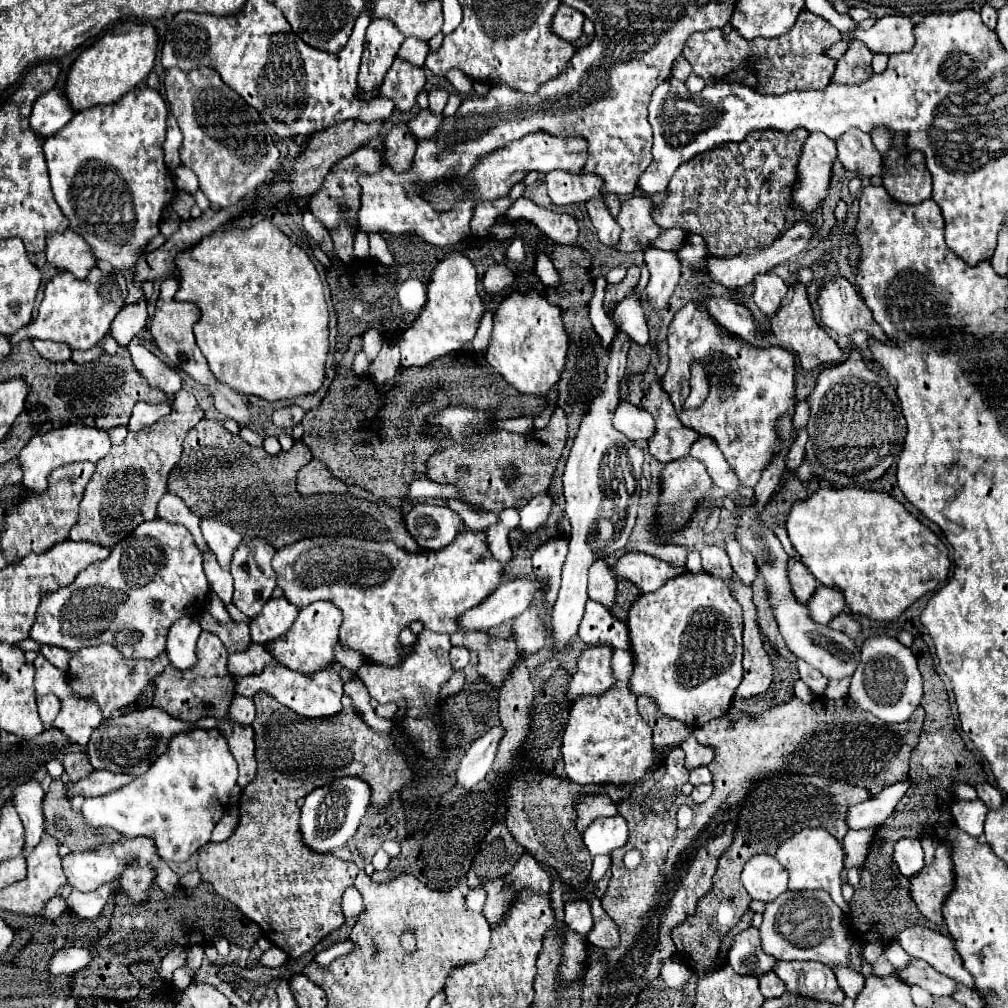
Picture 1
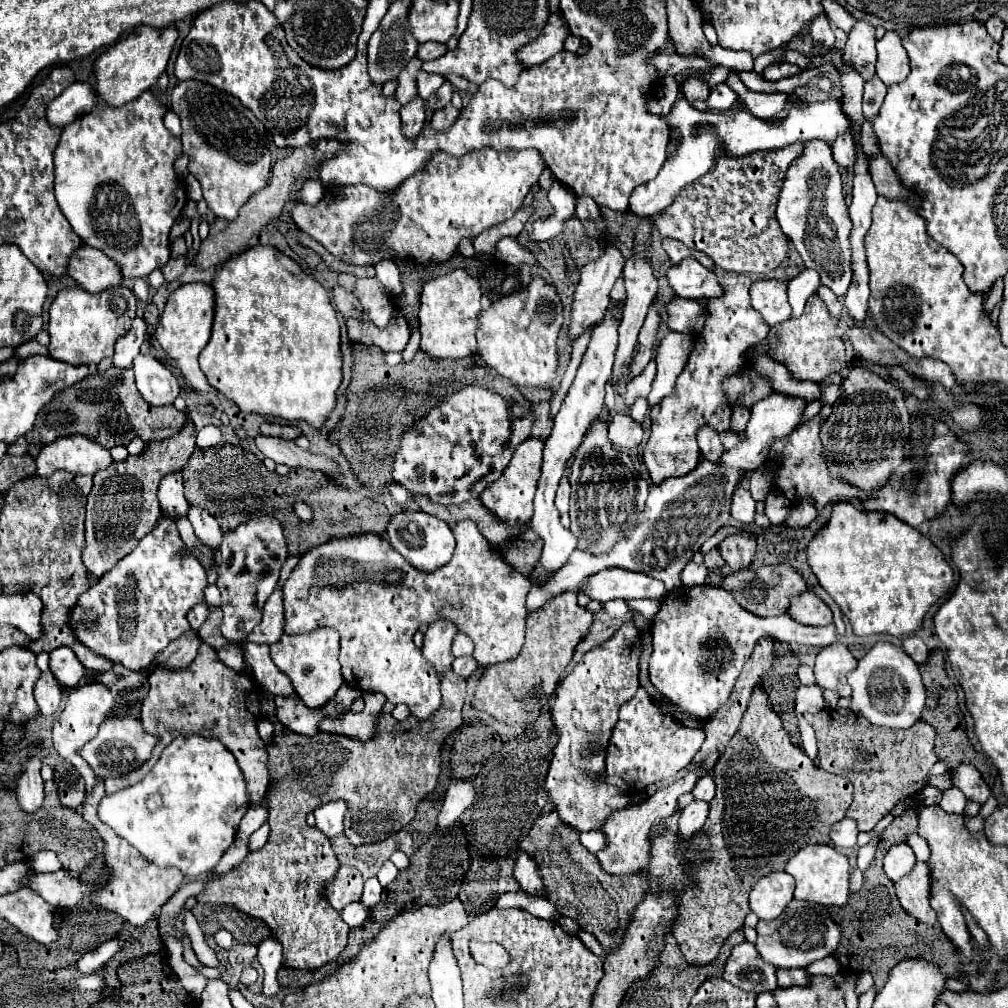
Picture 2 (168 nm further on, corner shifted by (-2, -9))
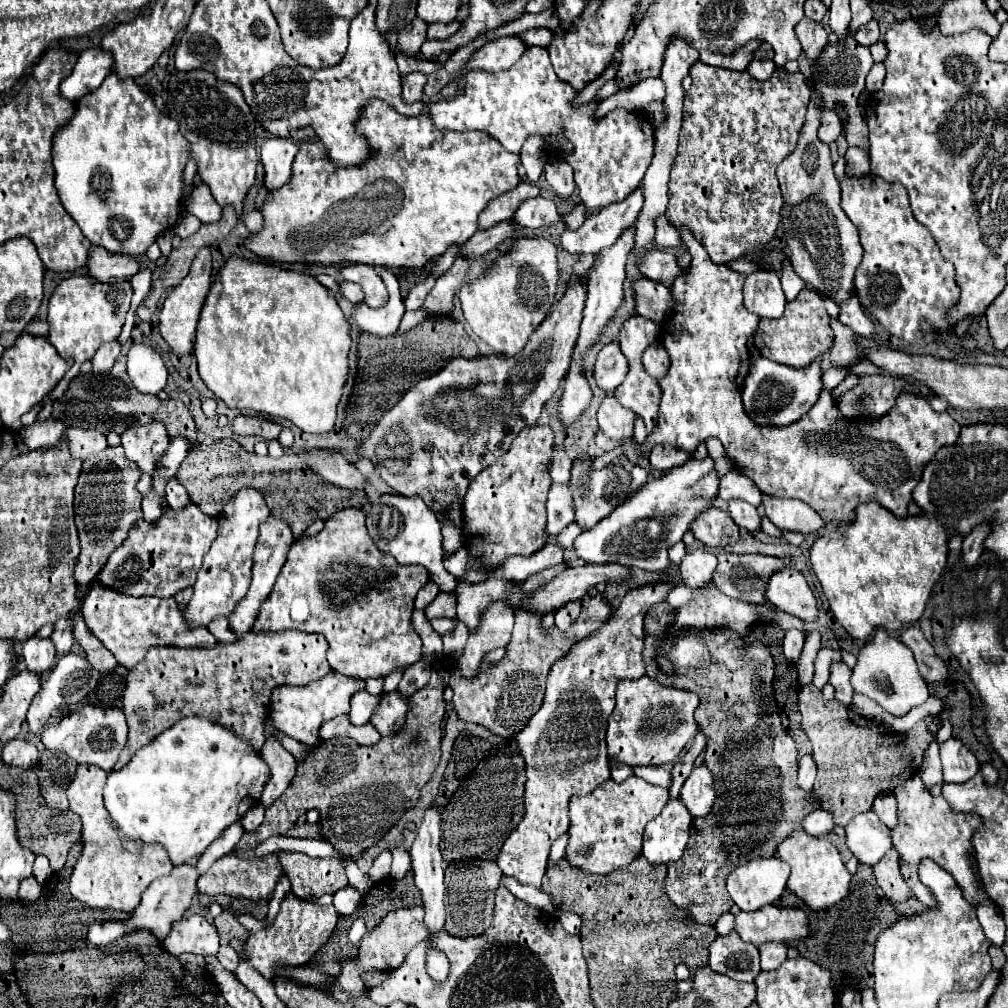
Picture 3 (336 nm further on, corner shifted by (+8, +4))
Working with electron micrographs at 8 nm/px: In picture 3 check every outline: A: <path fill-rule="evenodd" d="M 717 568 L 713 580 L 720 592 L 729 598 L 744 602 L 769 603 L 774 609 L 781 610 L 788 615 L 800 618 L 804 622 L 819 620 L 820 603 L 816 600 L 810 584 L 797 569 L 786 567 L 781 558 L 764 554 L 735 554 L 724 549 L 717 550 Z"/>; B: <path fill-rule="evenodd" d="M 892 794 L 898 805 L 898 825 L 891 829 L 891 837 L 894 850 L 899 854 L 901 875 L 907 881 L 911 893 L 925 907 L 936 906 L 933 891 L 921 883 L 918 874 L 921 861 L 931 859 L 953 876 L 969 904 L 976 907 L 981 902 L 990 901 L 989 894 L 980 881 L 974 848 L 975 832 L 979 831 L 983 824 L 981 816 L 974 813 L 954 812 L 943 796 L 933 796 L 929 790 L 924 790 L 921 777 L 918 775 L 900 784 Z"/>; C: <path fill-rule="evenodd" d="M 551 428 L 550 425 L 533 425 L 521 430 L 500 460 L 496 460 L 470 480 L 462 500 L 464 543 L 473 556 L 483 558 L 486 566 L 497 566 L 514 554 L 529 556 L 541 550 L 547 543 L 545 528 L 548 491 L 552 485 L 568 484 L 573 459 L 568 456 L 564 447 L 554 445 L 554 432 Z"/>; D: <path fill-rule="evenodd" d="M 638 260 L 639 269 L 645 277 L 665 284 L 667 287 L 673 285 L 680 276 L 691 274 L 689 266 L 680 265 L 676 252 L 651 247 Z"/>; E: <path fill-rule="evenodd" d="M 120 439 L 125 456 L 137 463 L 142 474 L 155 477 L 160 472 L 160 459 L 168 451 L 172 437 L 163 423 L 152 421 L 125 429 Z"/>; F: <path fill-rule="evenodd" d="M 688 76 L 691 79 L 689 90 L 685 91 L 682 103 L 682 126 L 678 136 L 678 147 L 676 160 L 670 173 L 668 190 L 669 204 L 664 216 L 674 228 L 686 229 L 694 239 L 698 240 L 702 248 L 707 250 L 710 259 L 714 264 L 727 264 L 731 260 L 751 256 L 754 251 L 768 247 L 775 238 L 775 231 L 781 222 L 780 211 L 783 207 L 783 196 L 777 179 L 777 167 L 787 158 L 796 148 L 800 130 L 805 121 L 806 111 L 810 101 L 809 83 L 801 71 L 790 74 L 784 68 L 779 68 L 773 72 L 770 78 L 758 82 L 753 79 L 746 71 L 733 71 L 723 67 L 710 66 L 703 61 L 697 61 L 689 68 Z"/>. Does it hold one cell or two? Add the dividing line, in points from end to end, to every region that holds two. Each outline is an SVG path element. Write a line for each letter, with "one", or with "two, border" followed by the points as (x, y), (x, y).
A: two, border (785, 567), (781, 567), (766, 583), (764, 596), (767, 601)
B: one
C: two, border (555, 446), (551, 453), (547, 471), (551, 485)
D: one
E: one
F: one

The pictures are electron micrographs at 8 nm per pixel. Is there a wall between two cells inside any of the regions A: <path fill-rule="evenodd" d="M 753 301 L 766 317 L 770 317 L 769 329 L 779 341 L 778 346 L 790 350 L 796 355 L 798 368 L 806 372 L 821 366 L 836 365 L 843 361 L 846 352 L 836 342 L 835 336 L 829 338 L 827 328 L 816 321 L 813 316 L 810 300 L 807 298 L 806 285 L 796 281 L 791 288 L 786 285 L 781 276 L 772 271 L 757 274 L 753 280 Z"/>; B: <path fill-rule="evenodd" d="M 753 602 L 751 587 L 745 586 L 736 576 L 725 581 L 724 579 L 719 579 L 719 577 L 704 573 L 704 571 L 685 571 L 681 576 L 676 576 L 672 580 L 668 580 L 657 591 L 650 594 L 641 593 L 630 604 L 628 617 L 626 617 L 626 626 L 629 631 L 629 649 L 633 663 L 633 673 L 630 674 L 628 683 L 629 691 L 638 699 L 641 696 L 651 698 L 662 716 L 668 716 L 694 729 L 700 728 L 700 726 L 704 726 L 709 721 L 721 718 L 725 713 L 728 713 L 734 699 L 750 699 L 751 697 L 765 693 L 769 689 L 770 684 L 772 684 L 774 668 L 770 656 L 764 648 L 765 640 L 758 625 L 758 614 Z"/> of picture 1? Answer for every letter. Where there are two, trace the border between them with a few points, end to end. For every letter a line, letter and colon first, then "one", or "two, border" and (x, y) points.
A: two, border (791, 288), (788, 296), (771, 317)
B: two, border (728, 581), (731, 594), (741, 608), (742, 618), (743, 672), (734, 698)

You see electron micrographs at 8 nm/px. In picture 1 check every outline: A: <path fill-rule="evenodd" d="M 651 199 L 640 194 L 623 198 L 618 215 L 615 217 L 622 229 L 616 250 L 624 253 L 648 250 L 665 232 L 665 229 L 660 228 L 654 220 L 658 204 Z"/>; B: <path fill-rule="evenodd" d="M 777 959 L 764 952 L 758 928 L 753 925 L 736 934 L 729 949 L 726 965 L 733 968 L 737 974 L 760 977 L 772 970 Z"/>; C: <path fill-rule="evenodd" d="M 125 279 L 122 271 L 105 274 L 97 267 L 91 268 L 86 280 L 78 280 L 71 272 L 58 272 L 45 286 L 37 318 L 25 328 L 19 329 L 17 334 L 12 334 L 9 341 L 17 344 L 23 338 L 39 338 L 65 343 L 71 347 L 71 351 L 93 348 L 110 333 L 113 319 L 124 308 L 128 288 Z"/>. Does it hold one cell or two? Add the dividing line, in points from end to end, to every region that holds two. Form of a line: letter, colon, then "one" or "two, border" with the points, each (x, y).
A: one
B: one
C: one

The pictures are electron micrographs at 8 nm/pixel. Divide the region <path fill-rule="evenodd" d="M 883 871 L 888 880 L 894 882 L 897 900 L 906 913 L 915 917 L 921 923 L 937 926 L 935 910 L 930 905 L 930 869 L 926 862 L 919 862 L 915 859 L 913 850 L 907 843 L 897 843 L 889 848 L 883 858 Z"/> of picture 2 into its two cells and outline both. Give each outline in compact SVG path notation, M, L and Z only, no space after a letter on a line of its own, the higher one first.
M897 843L889 848L883 858L883 871L888 880L895 882L911 872L916 865L915 854L907 843Z
M919 861L910 873L894 882L897 900L904 911L921 923L937 926L935 910L930 905L930 885L929 865Z

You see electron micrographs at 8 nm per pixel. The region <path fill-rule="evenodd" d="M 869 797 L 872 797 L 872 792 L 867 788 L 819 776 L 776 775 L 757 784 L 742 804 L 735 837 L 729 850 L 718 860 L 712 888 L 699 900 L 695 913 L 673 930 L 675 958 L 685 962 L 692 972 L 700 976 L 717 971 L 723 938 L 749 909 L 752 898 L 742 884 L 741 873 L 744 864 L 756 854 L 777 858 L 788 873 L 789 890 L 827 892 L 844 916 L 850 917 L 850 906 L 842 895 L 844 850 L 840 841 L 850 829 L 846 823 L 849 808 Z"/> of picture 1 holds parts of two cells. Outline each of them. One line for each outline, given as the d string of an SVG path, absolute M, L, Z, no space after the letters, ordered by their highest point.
M776 775L757 784L742 804L735 837L729 850L718 860L717 871L712 878L712 888L699 900L695 913L673 930L675 958L685 962L692 972L700 976L717 971L723 938L739 923L752 900L741 881L744 864L756 854L775 855L777 848L780 848L785 840L789 840L804 828L825 828L838 841L842 841L850 829L846 823L849 808L865 802L869 797L872 797L872 792L868 792L867 788L819 776Z
M804 828L796 835L785 840L775 852L775 858L785 867L788 873L788 889L791 891L824 891L830 894L831 899L844 916L850 917L850 906L842 895L841 872L844 869L844 850L840 841L825 830L825 828Z

